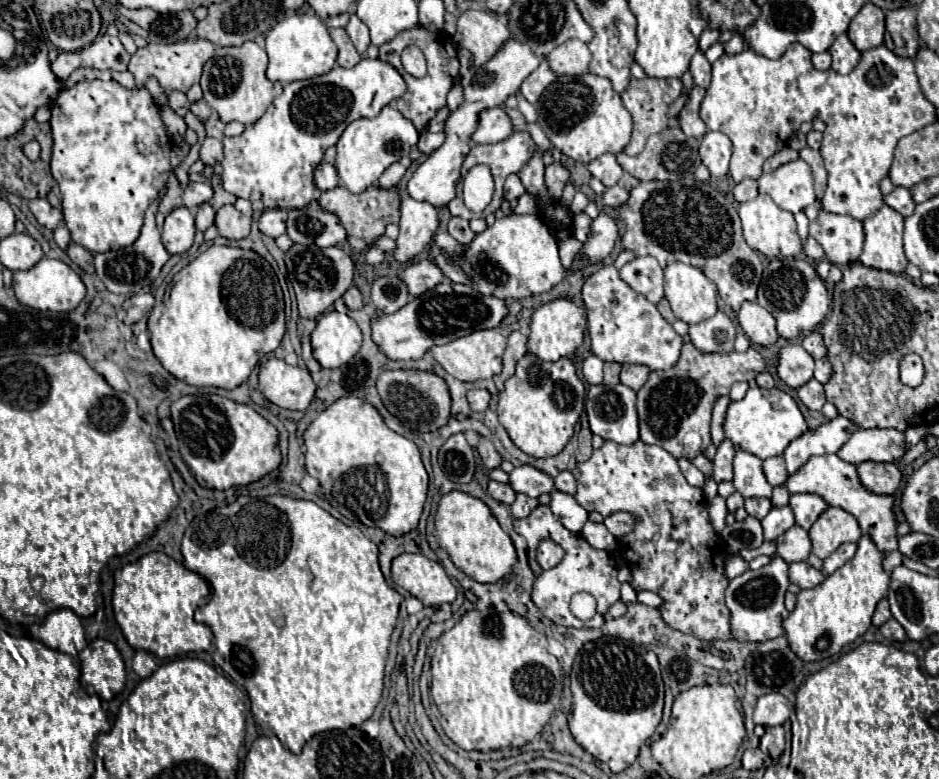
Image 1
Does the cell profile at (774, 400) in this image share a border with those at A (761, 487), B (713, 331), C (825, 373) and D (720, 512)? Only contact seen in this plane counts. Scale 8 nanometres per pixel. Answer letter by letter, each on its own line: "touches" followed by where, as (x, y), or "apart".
A: touches (750, 453)
B: apart
C: apart
D: apart

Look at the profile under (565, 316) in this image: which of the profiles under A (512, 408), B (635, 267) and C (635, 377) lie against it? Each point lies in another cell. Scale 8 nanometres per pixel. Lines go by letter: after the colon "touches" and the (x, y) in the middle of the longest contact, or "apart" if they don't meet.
A: touches (552, 361)
B: apart
C: apart

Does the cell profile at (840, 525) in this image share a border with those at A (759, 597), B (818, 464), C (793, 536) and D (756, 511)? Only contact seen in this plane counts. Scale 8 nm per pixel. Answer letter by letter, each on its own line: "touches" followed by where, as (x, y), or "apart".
A: apart
B: touches (851, 514)
C: touches (810, 541)
D: apart

